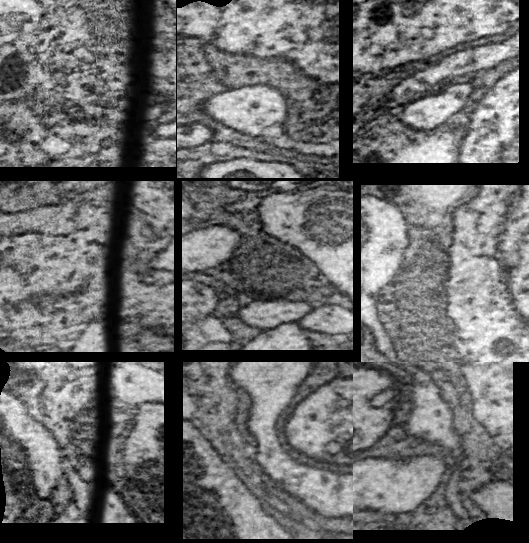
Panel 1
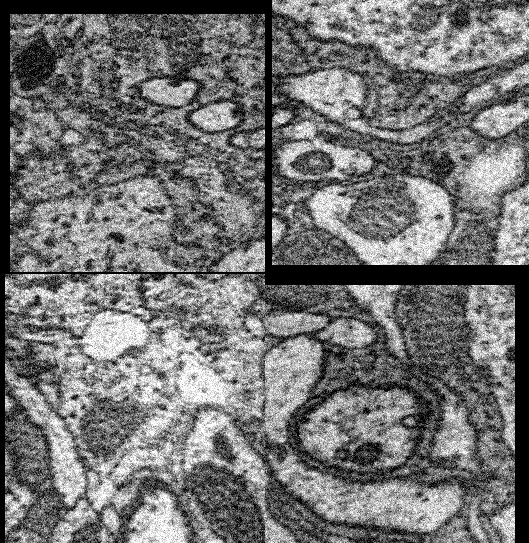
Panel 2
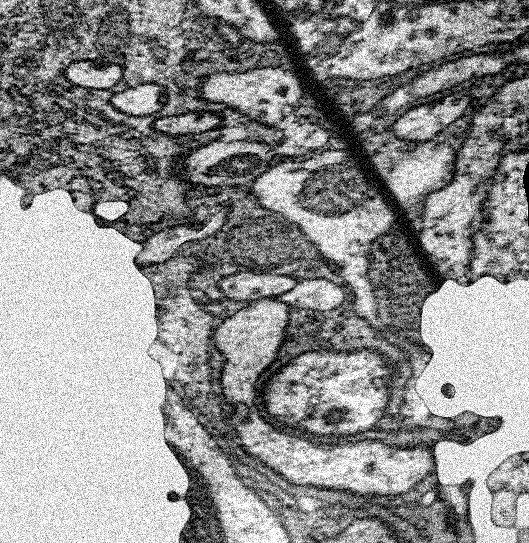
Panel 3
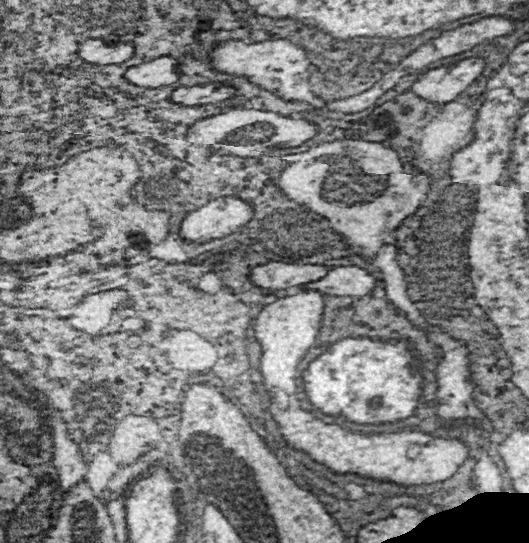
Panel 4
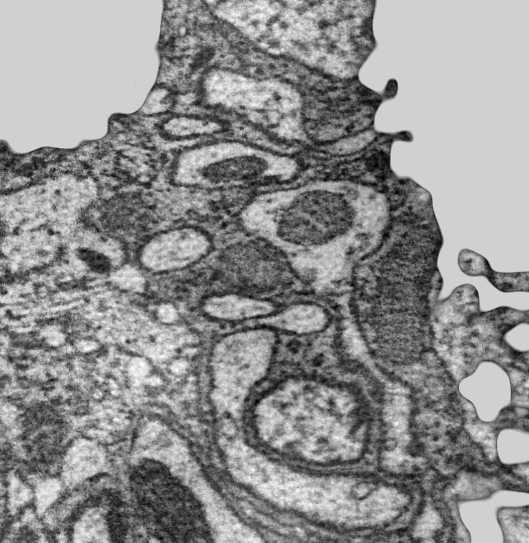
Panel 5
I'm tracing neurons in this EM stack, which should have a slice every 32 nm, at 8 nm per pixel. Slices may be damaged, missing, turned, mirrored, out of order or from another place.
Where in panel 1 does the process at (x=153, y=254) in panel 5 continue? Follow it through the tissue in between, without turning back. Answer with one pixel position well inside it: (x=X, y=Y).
(x=206, y=247)

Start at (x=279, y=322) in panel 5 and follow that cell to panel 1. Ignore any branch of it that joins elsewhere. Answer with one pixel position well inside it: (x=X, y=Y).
(x=333, y=320)

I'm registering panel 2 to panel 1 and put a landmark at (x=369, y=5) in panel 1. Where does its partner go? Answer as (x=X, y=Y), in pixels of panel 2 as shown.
(x=450, y=10)

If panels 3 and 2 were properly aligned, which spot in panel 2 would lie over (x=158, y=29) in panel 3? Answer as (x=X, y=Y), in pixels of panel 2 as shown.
(x=228, y=48)

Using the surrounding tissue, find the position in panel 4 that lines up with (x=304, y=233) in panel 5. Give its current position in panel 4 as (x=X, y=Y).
(x=340, y=197)

